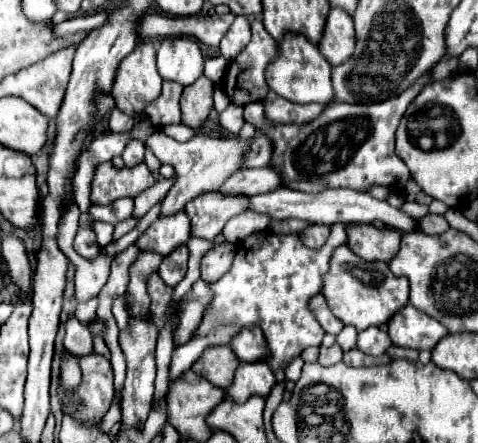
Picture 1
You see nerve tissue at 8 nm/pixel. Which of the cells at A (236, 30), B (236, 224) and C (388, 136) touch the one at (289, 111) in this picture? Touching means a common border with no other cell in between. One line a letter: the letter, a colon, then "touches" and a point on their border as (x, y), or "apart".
A: apart
B: apart
C: touches (289, 123)

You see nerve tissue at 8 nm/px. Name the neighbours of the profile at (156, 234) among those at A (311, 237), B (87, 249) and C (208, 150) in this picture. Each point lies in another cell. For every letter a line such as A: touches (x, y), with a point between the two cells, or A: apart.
A: apart
B: apart
C: touches (172, 214)

